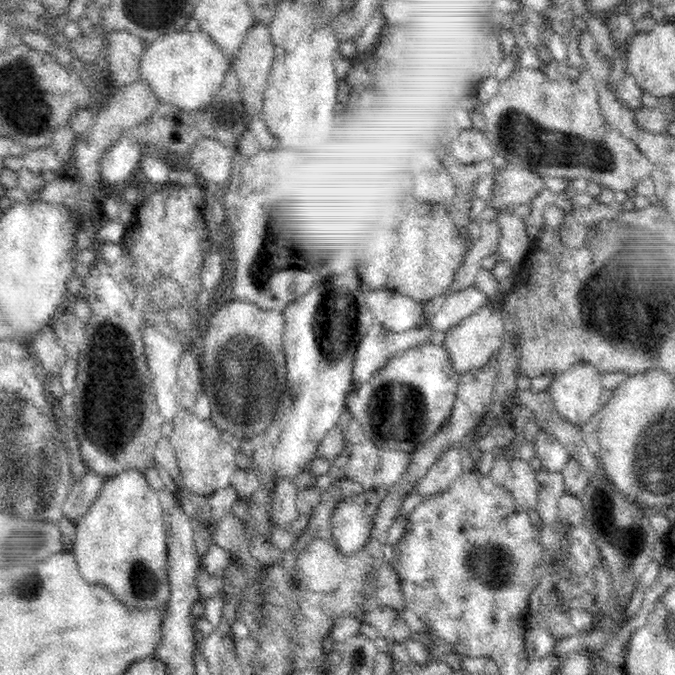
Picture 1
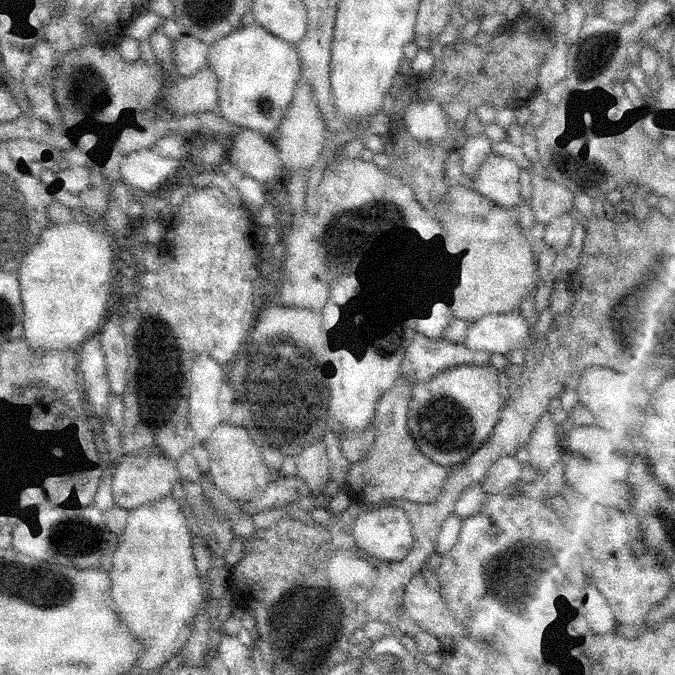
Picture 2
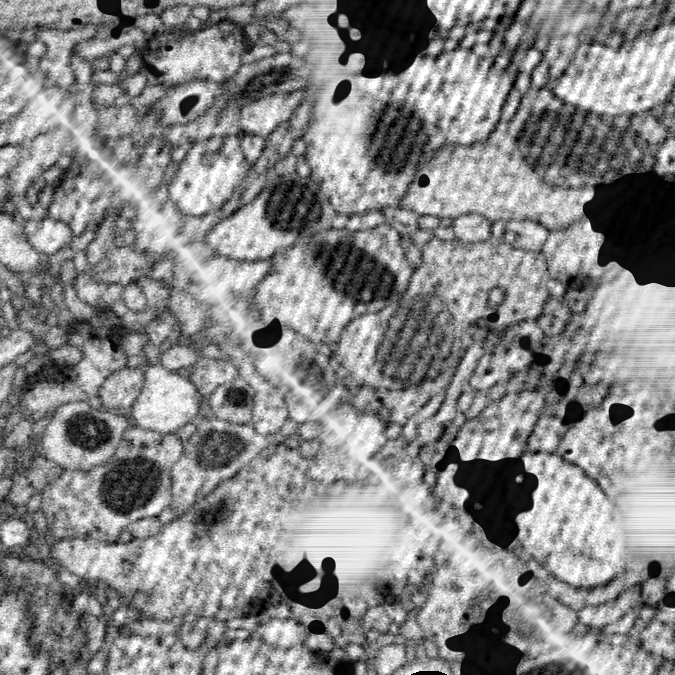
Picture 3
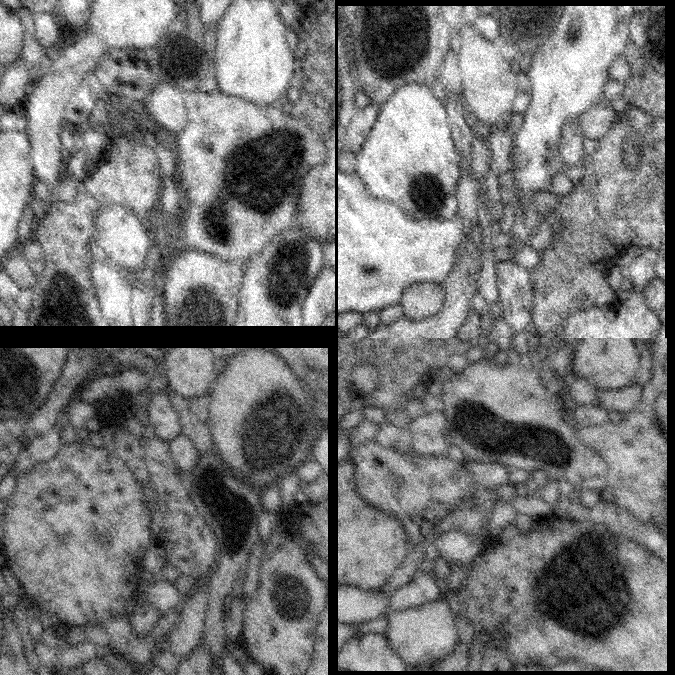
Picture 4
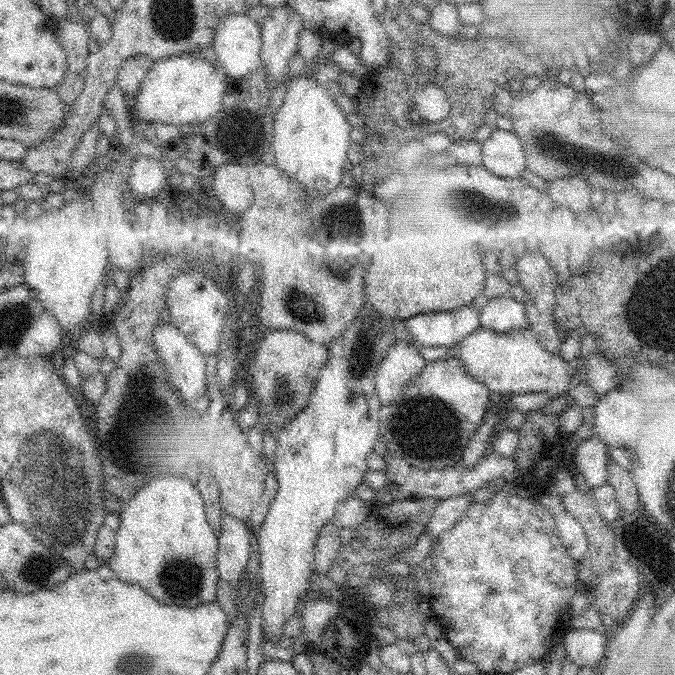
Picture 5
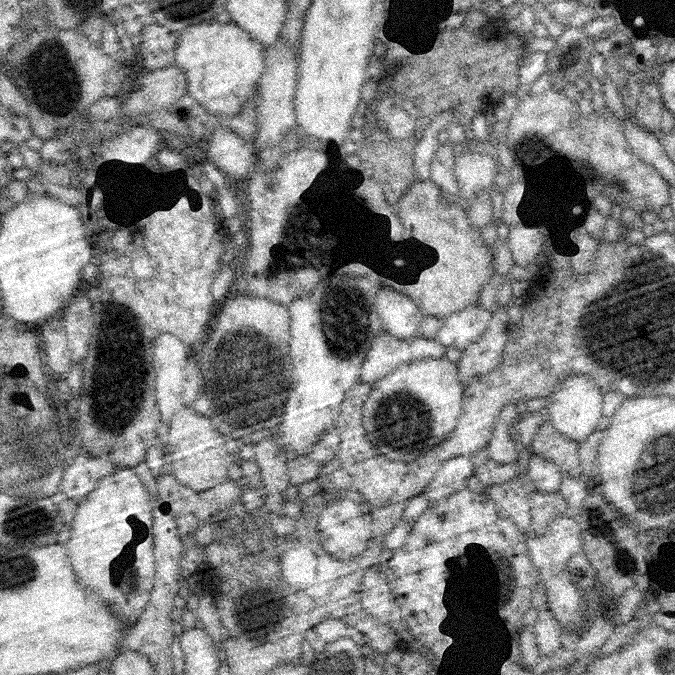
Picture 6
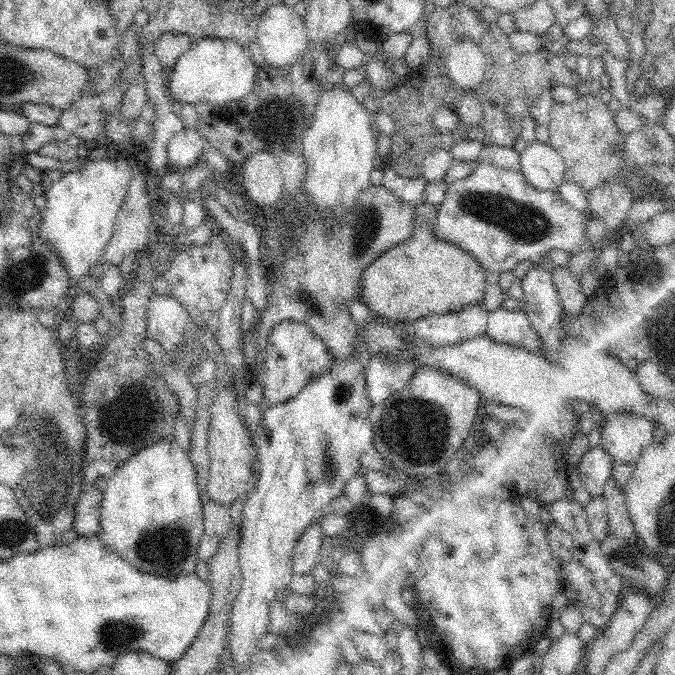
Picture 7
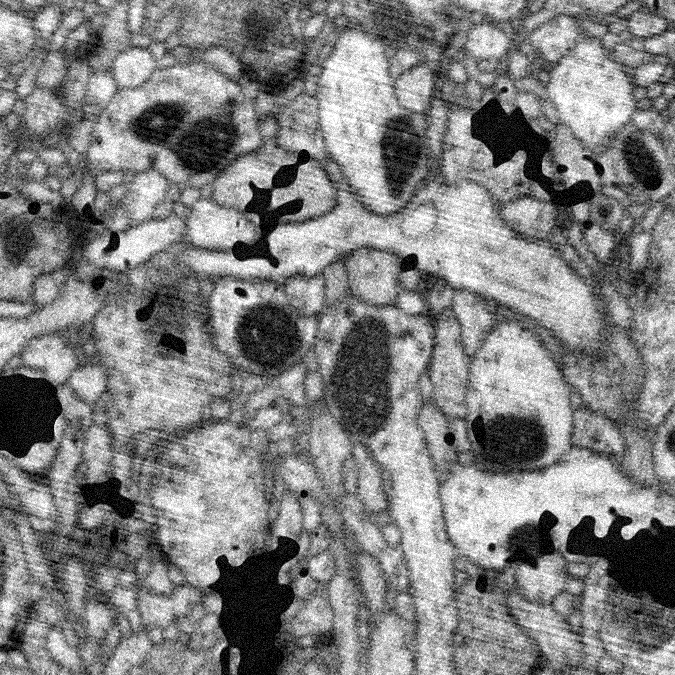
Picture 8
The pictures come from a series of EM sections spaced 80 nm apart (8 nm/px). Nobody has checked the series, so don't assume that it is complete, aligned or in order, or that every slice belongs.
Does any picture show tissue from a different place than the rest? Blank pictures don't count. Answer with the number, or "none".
3

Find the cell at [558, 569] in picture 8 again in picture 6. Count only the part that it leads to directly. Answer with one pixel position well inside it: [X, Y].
[134, 670]

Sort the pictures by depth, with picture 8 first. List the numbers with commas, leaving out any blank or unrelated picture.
8, 7, 5, 4, 1, 6, 2

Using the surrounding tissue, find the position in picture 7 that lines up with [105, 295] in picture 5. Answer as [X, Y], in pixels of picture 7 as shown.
[113, 270]

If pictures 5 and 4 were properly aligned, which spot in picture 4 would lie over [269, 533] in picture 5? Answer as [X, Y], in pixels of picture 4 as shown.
[516, 136]

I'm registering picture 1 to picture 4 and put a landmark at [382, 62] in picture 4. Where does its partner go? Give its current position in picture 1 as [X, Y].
[96, 437]

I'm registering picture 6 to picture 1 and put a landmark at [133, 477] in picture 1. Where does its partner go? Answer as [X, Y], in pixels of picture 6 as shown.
[128, 465]

